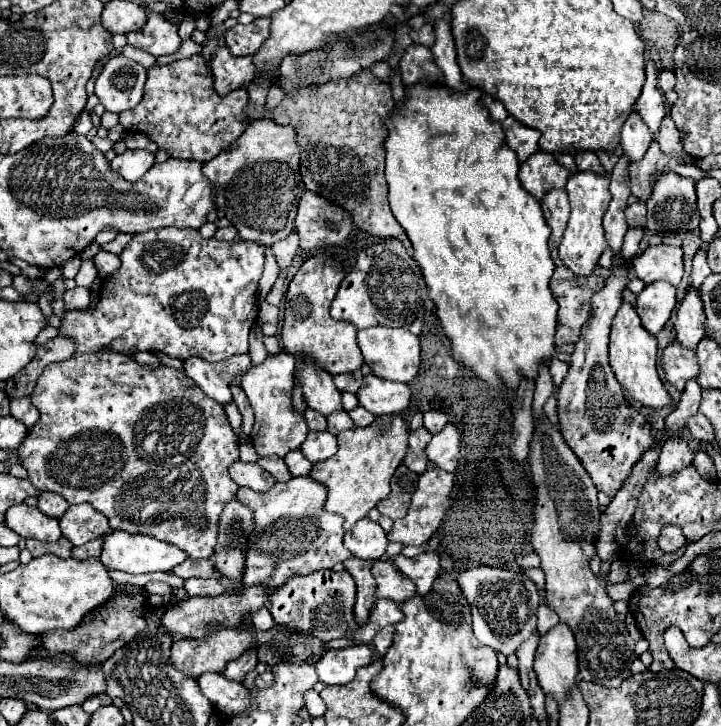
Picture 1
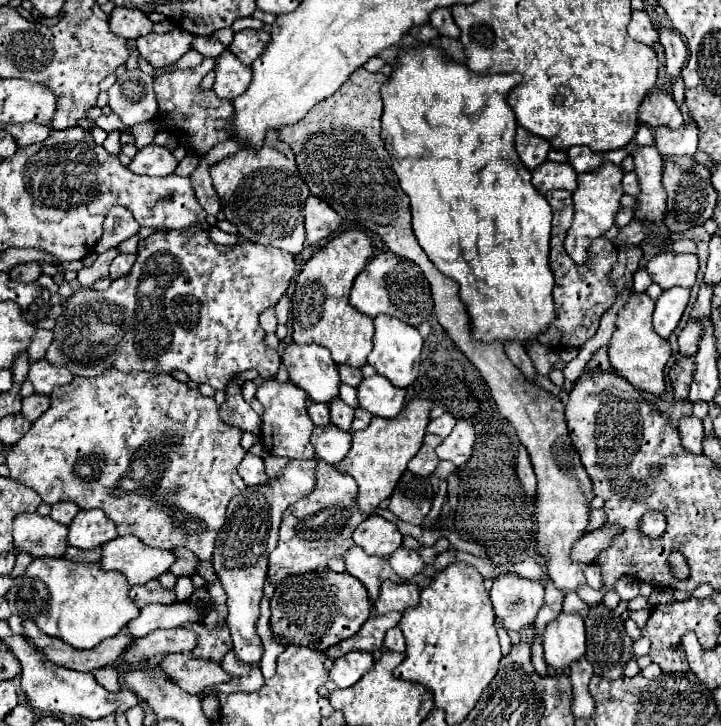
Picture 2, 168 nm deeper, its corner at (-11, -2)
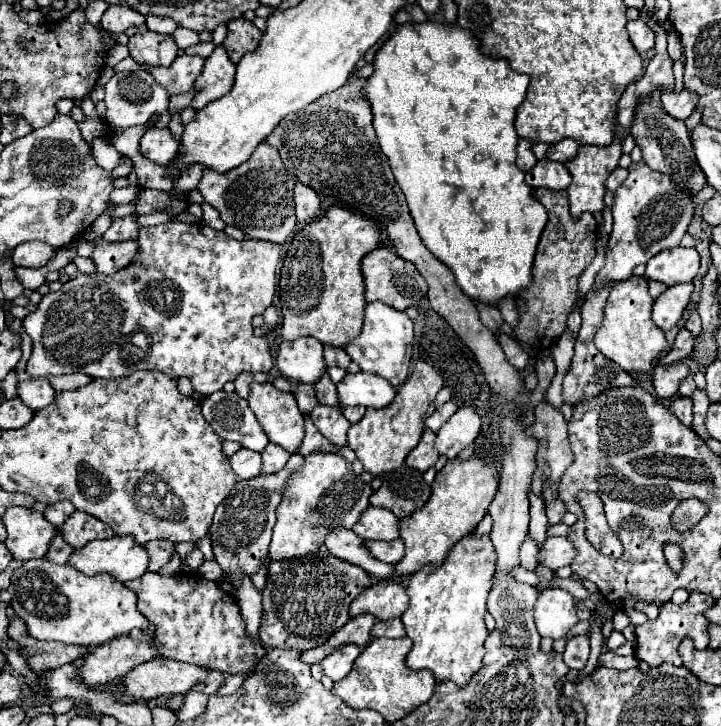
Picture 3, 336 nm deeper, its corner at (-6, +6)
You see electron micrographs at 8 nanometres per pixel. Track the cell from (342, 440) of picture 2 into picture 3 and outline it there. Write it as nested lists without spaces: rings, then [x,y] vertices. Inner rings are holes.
[[[320,406],[314,408],[314,412],[310,412],[310,418],[314,422],[314,426],[318,428],[318,432],[328,438],[332,444],[336,446],[344,446],[346,444],[346,432],[350,428],[350,422],[342,416],[342,410],[336,408],[326,408]]]

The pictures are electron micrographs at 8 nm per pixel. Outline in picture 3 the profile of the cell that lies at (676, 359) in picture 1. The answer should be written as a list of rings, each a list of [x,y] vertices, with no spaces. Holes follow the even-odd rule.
[[[676,362],[668,366],[656,366],[652,378],[654,378],[654,390],[660,398],[674,398],[678,394],[680,382],[690,374],[690,368],[686,362]]]

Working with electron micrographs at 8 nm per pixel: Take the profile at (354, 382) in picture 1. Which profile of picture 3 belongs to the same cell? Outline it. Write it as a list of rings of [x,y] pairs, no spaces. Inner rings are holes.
[[[326,346],[324,348],[324,360],[328,366],[340,366],[340,368],[348,368],[350,366],[350,356],[342,350],[342,348],[334,348],[334,346]]]

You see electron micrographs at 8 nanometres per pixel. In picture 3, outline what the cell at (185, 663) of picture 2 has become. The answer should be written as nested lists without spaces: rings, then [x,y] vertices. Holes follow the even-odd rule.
[[[158,656],[136,666],[122,678],[126,686],[124,696],[130,696],[134,700],[152,700],[158,696],[186,694],[206,676],[208,668]]]

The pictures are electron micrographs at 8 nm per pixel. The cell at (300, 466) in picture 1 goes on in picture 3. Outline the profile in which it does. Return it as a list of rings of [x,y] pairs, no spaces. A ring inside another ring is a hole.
[[[292,454],[286,466],[276,474],[260,474],[250,480],[238,480],[230,496],[226,496],[224,502],[216,508],[216,514],[210,526],[212,550],[214,550],[214,558],[220,564],[222,572],[232,580],[234,592],[238,592],[240,580],[244,576],[256,574],[262,562],[266,560],[270,538],[272,538],[272,528],[276,522],[274,510],[284,498],[284,490],[286,490],[290,476],[298,472],[302,466],[304,466],[304,456]]]

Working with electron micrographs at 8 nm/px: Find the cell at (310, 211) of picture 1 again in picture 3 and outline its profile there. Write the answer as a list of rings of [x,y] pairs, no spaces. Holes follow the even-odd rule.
[[[296,182],[296,186],[294,186],[294,202],[296,202],[296,218],[302,224],[316,220],[322,212],[318,194],[300,182]]]

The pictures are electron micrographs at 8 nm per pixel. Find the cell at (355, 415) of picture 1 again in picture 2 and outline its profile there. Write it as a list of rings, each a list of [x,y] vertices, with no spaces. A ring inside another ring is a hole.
[[[357,408],[357,410],[355,410],[355,420],[353,420],[353,424],[351,424],[351,432],[365,430],[365,428],[369,426],[371,418],[373,418],[373,416],[371,416],[367,410],[363,410],[363,408]]]

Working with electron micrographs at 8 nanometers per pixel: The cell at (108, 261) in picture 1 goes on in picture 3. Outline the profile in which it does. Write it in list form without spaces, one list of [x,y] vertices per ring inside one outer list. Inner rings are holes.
[[[98,242],[92,254],[96,270],[102,274],[114,274],[136,256],[138,244],[136,242],[118,242],[118,244],[102,244]]]

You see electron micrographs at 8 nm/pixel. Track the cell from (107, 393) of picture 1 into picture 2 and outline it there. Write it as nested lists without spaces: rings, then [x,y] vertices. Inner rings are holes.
[[[111,368],[103,376],[75,378],[69,386],[55,388],[51,392],[49,410],[37,422],[33,422],[31,430],[17,444],[13,444],[5,452],[5,464],[9,468],[9,478],[33,488],[41,496],[41,500],[49,506],[53,506],[57,502],[75,502],[81,510],[101,508],[105,512],[105,516],[117,526],[119,536],[133,534],[143,544],[147,544],[151,548],[163,548],[163,550],[173,550],[173,548],[183,546],[183,548],[189,548],[201,560],[209,560],[213,554],[213,548],[215,548],[215,536],[217,536],[221,524],[225,522],[225,510],[227,510],[229,500],[245,490],[245,482],[237,474],[237,466],[247,452],[241,448],[239,442],[241,442],[241,432],[237,428],[223,424],[223,420],[219,420],[219,406],[213,398],[203,396],[201,392],[189,388],[187,384],[175,380],[169,374],[151,374],[151,372],[127,372],[125,374],[125,372]]]

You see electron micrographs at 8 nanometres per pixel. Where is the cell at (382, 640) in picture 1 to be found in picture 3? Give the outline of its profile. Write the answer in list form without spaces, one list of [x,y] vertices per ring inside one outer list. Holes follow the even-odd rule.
[[[392,618],[392,620],[380,620],[372,626],[372,636],[380,638],[402,638],[406,636],[404,634],[404,626],[402,626],[402,620],[400,618]]]

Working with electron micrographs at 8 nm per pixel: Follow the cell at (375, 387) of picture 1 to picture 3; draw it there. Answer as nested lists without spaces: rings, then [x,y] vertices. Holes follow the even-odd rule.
[[[370,372],[346,374],[336,388],[344,408],[346,406],[386,408],[396,396],[396,388],[388,380]]]

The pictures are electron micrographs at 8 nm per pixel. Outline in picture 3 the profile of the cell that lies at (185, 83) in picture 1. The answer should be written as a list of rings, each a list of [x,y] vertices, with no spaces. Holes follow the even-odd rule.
[[[178,56],[168,68],[148,68],[146,64],[134,62],[132,70],[146,70],[154,76],[154,80],[166,88],[168,94],[182,94],[194,84],[196,76],[202,72],[204,58],[200,56]]]

